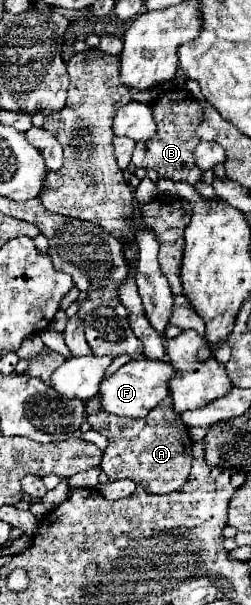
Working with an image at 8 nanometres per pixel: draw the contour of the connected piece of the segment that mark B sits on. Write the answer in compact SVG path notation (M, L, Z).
M174 87L170 91L164 91L160 99L152 101L152 111L158 123L158 135L154 135L150 141L136 143L132 163L136 167L154 169L160 177L166 177L172 181L186 181L190 185L202 181L202 171L194 161L194 147L200 143L196 135L196 127L204 119L202 105L194 97L190 97L188 91Z

